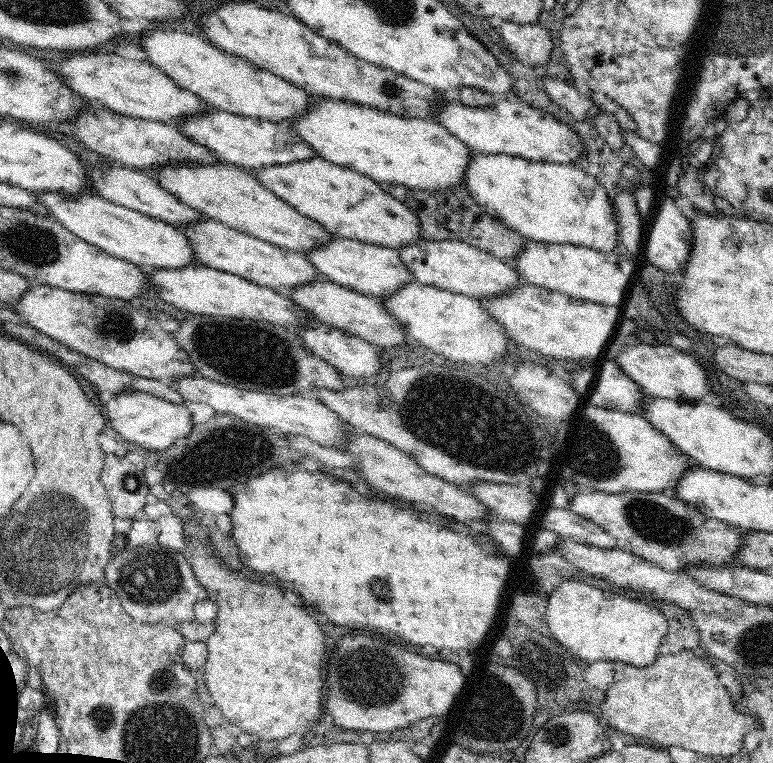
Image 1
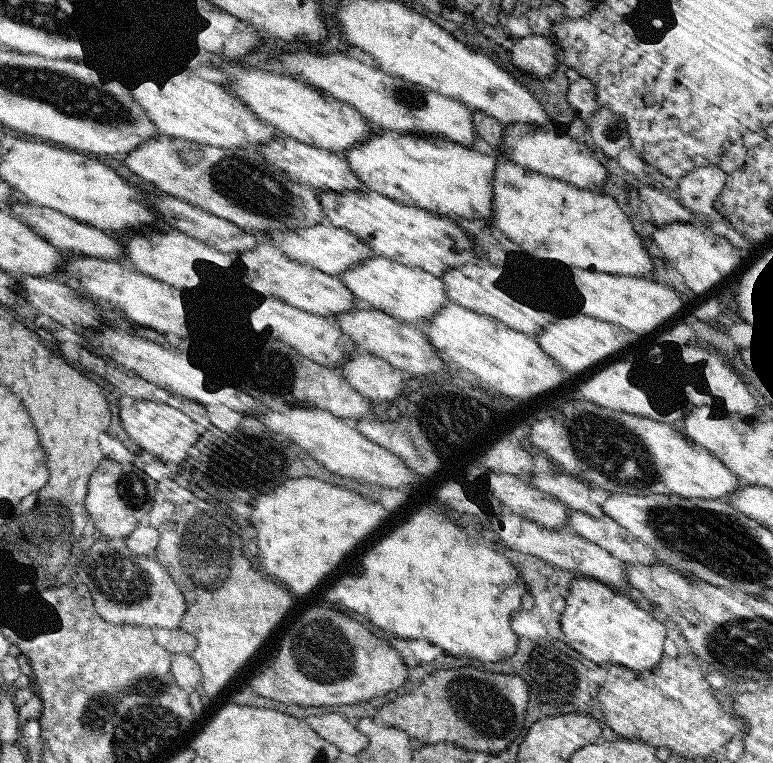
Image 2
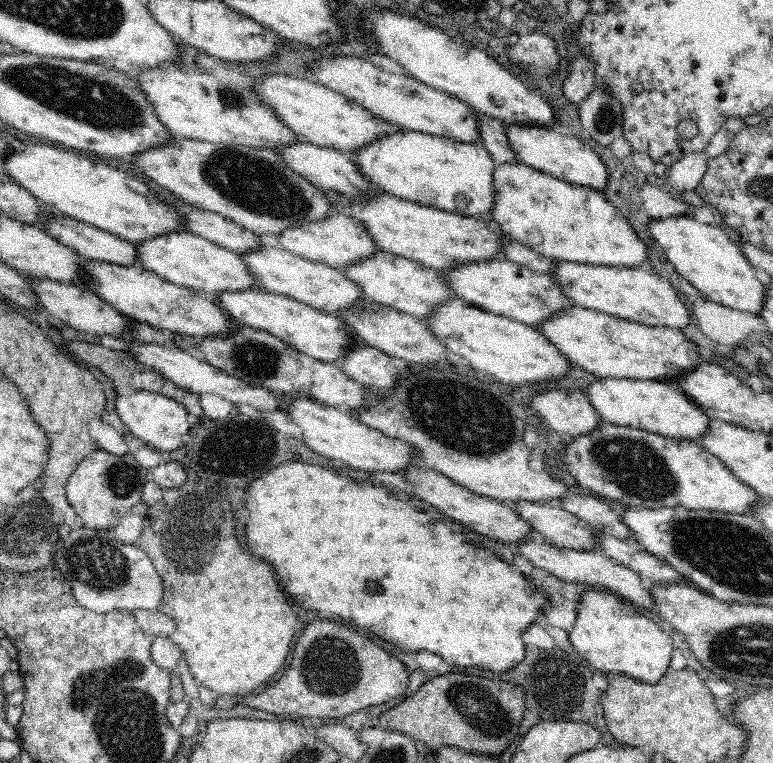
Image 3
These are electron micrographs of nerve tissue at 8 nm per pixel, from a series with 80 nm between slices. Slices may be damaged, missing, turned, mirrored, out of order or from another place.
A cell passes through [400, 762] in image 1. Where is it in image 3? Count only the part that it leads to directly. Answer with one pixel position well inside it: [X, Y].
[342, 739]

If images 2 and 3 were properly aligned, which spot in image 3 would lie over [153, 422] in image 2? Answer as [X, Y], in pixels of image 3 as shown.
[145, 412]

